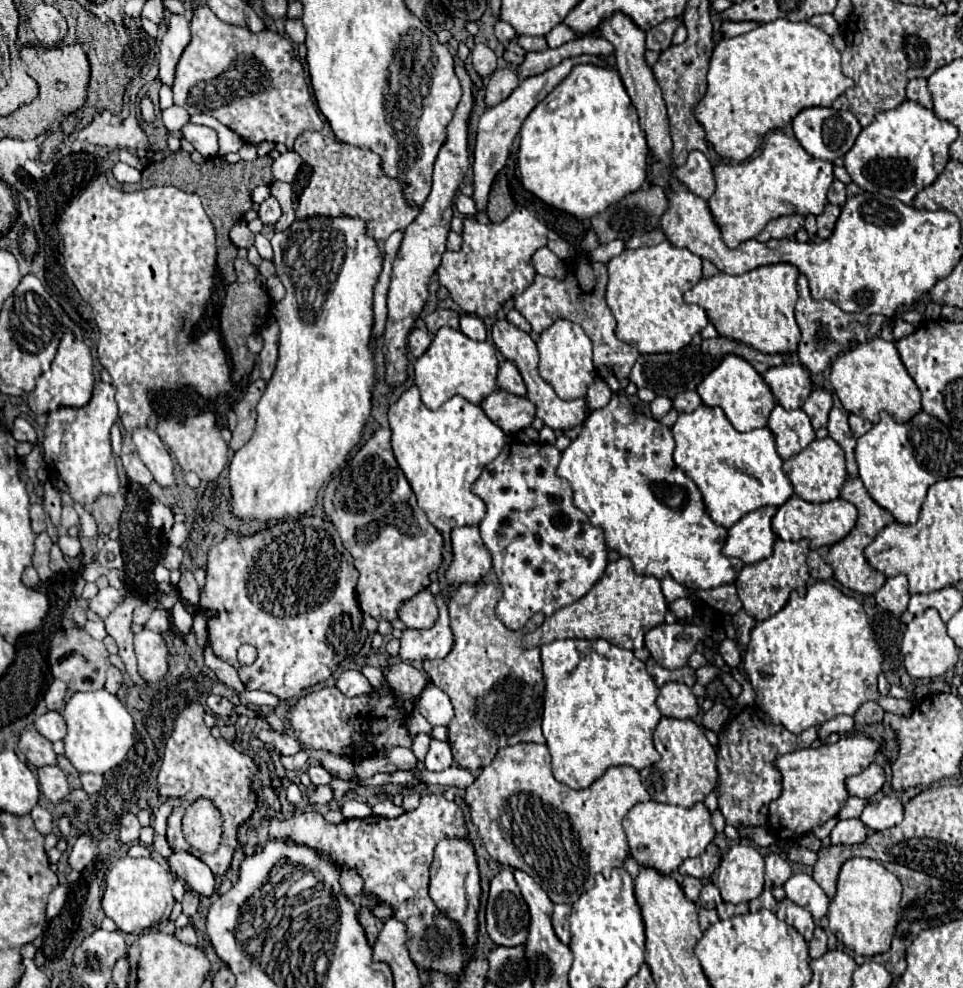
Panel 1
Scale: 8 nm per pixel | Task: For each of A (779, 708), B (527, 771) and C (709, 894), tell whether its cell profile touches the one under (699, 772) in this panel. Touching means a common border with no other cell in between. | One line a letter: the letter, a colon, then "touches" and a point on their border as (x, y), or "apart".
A: apart
B: touches (644, 785)
C: apart

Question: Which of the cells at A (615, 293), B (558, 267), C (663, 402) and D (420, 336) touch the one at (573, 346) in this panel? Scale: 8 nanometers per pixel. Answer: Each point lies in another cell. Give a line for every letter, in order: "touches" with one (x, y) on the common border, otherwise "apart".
A: apart
B: apart
C: apart
D: apart

